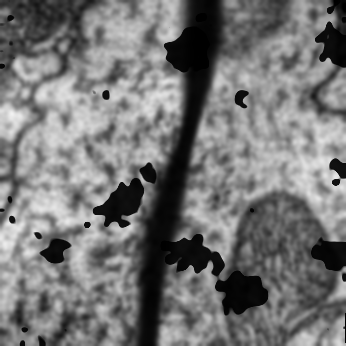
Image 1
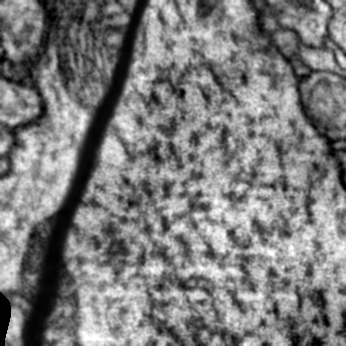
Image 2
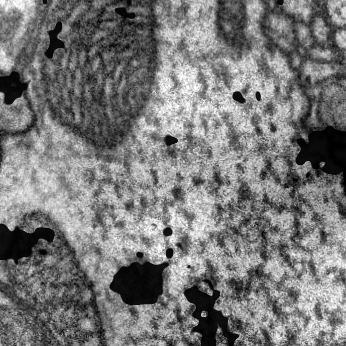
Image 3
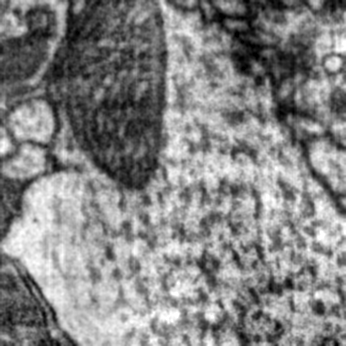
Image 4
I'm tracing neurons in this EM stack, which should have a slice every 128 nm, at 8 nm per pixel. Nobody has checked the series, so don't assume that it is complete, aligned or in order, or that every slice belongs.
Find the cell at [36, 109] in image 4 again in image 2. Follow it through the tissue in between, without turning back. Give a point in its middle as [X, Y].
[8, 103]

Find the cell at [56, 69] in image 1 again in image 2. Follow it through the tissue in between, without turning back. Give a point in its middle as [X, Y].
[286, 40]

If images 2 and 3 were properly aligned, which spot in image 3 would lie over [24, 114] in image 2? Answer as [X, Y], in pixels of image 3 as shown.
[3, 109]

